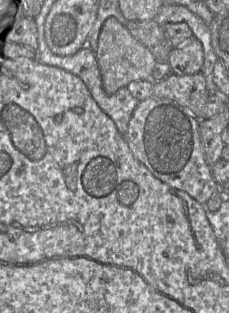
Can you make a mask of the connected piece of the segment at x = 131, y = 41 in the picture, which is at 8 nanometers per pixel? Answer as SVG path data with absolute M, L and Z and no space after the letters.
M107 18L101 28L95 54L102 78L102 86L107 94L114 94L136 80L152 79L156 59L149 49L134 38L126 26L116 18Z

